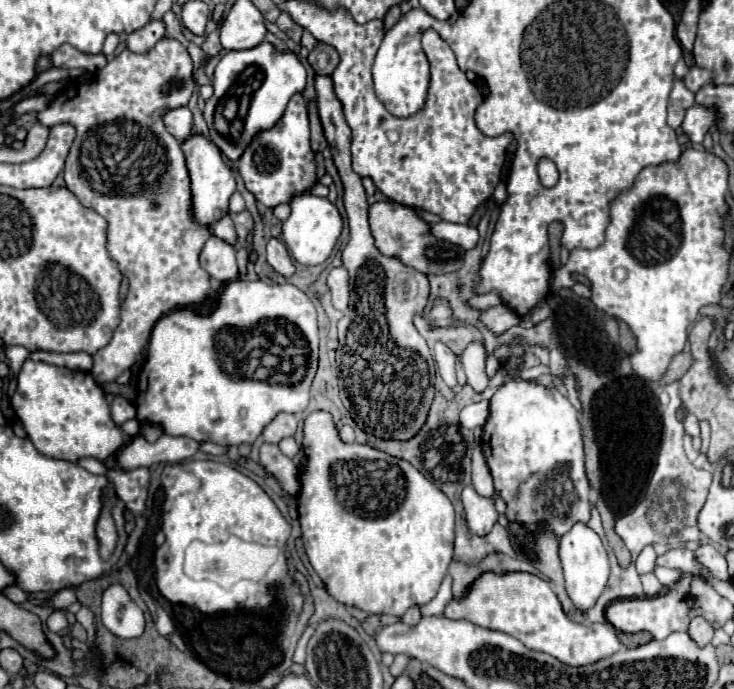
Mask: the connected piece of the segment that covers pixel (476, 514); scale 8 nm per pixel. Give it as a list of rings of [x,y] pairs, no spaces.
[[[462,491],[462,503],[466,511],[468,527],[474,535],[488,535],[498,521],[498,511],[494,505],[494,497],[480,497],[476,491]]]

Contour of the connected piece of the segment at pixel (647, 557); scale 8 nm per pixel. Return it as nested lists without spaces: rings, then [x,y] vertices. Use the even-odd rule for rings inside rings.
[[[646,547],[642,553],[640,553],[640,557],[636,559],[636,569],[638,569],[638,573],[640,575],[644,575],[644,573],[652,573],[654,571],[654,567],[656,567],[656,551],[654,551],[654,547]]]

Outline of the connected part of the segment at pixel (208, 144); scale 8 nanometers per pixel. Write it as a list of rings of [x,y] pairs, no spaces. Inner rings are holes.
[[[192,135],[190,139],[186,139],[182,143],[182,151],[186,155],[186,165],[188,165],[188,173],[190,173],[192,219],[196,223],[202,223],[202,225],[210,227],[228,213],[228,201],[230,201],[232,193],[236,191],[234,175],[224,165],[220,149],[212,141],[208,141],[208,139],[200,137],[200,135]]]

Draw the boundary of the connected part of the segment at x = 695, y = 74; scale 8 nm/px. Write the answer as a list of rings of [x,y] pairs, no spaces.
[[[690,67],[688,75],[684,77],[684,85],[686,85],[690,91],[698,91],[702,85],[710,83],[710,79],[712,79],[710,71],[700,69],[700,67]]]

